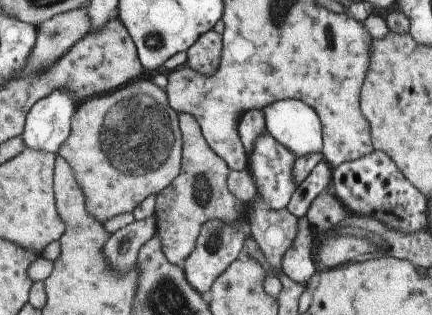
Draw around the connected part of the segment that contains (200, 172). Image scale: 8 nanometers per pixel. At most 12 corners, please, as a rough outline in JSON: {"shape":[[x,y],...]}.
{"shape":[[178,113],[180,174],[155,196],[156,238],[184,268],[202,227],[236,226],[231,170]]}

